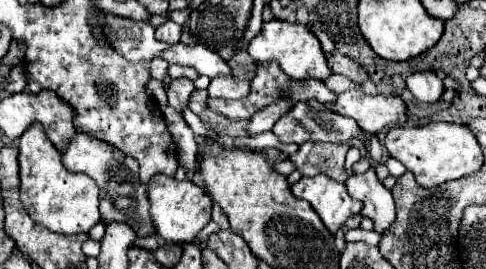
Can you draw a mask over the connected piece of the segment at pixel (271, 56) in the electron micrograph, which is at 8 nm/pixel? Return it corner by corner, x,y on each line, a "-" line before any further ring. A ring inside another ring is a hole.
270,20
264,22
262,32
250,42
248,54
256,62
266,62
266,60
278,60
282,70
294,78
294,80
304,80
304,78
316,78
316,80
326,80
332,72
326,64
322,46
318,38
302,24
290,24
286,20

